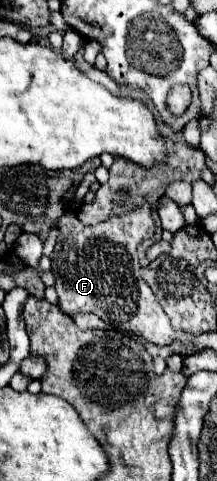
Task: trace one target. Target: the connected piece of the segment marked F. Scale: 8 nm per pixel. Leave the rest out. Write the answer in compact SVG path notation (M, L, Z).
M142 204L130 212L114 214L98 226L82 226L72 210L64 212L58 224L56 248L50 256L58 292L56 306L68 316L76 312L98 314L114 328L128 330L156 346L168 346L174 340L192 342L190 336L172 330L160 300L156 300L156 294L140 276L136 248L142 240L152 238L154 232L154 214L148 204Z

